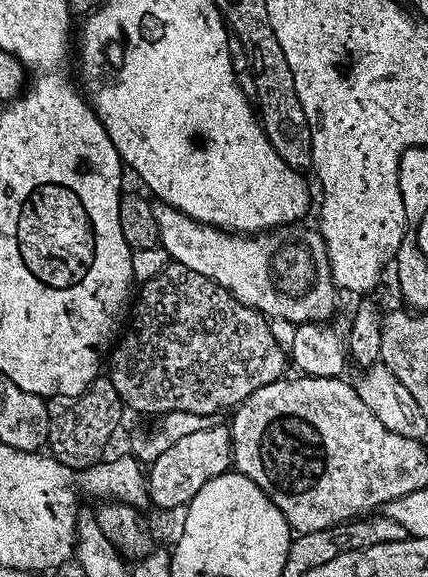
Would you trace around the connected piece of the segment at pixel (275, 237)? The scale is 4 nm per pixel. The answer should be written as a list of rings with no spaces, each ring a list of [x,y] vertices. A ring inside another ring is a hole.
[[[157,203],[153,210],[155,223],[159,223],[159,243],[176,264],[191,267],[191,271],[199,271],[199,275],[223,287],[232,297],[239,299],[239,303],[257,309],[266,319],[282,317],[283,320],[290,321],[290,326],[293,327],[330,320],[328,317],[337,305],[339,290],[329,275],[325,241],[316,228],[304,229],[301,223],[286,223],[263,233],[245,236],[199,223],[170,205]]]

